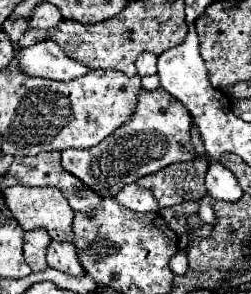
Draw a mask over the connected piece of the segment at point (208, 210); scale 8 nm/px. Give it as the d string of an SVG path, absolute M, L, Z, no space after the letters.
M203 197L201 207L199 207L199 219L201 219L201 223L207 223L207 225L215 223L213 201L231 201L231 197Z

